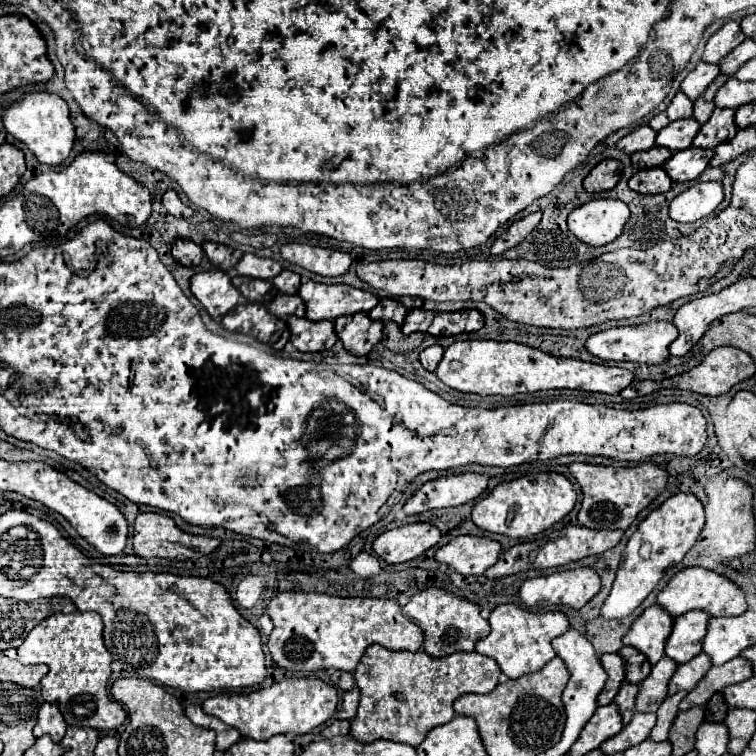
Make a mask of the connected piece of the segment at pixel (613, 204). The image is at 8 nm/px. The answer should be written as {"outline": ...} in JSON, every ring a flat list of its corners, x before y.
{"outline":[[594,199,568,215,570,231,592,247,612,243,630,219,628,205,618,199]]}

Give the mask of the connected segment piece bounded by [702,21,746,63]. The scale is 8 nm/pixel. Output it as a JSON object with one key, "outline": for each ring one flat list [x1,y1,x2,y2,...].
{"outline":[[728,21,718,33,714,33,708,43,702,61,706,63,720,63,736,45,744,41,744,33,736,21]]}

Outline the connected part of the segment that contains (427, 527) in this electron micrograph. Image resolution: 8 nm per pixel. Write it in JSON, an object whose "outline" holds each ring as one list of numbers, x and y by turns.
{"outline":[[410,523,376,537,374,553,388,563,404,563,440,541,440,529,430,523]]}

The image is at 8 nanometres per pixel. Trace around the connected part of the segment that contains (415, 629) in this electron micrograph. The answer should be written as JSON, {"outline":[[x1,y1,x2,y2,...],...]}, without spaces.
{"outline":[[284,591,268,603,266,613,274,623,268,635,272,659,278,667,292,671,318,671,330,667,354,671,366,647,372,643,380,643,392,651,418,651,424,643,422,629,402,615,396,599]]}

